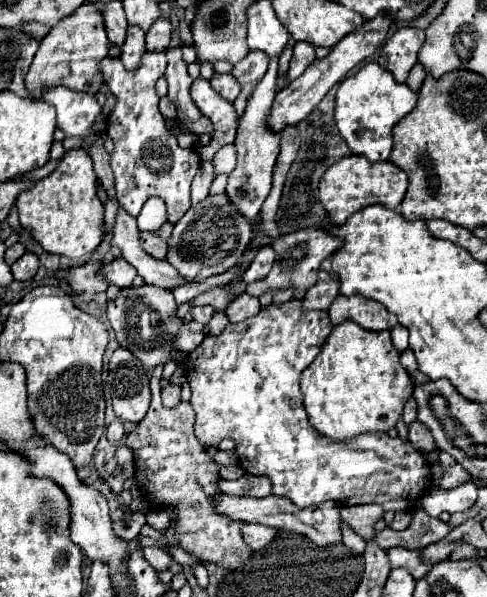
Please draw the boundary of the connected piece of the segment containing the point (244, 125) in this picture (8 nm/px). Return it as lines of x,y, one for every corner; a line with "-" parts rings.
270,60
270,68
264,74
264,78
256,84
254,92
248,98
246,110
238,122
238,134
234,140
236,152
238,152
238,164
236,170
228,176
226,194
232,200
232,204
248,218
254,220
272,188
272,168
278,158
280,150
280,134
268,130
268,114
276,96
276,76
278,76
278,60

